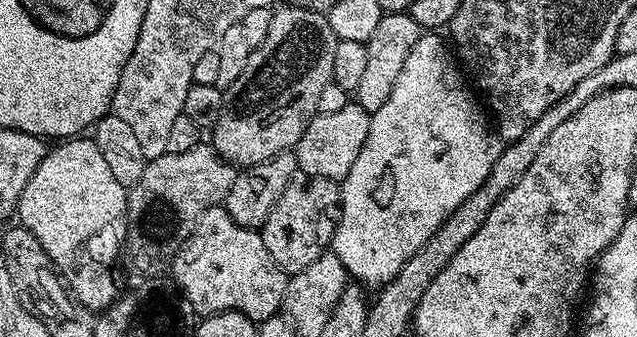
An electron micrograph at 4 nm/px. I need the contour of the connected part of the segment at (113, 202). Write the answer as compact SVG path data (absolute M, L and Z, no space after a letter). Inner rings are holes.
M67 138L50 149L41 166L29 178L25 190L19 199L17 220L22 227L37 238L41 250L49 254L56 272L63 277L68 289L73 293L78 303L84 304L93 314L98 314L104 308L110 308L120 295L121 288L115 285L111 277L111 267L118 262L127 242L127 193L128 189L113 178L109 165L101 150L97 150L94 139Z

